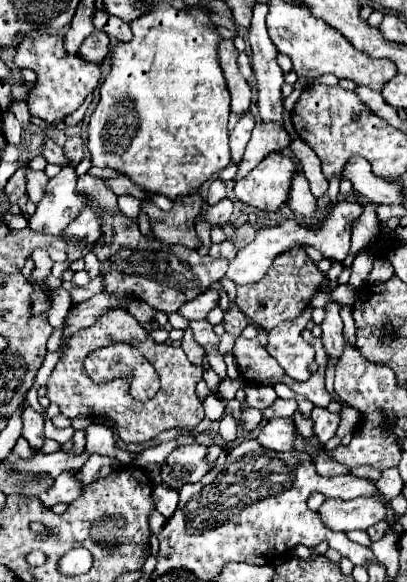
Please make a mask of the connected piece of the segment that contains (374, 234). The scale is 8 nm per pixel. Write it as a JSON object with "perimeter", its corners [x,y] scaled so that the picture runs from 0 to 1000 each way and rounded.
{"perimeter":[[[902,347],[892,368],[877,375],[877,381],[872,381],[872,388],[867,388],[862,430],[857,430],[853,443],[843,447],[843,460],[862,457],[867,443],[872,443],[902,419],[921,419],[926,409],[931,409],[931,375],[926,375],[921,357],[912,354],[912,347]]]}

